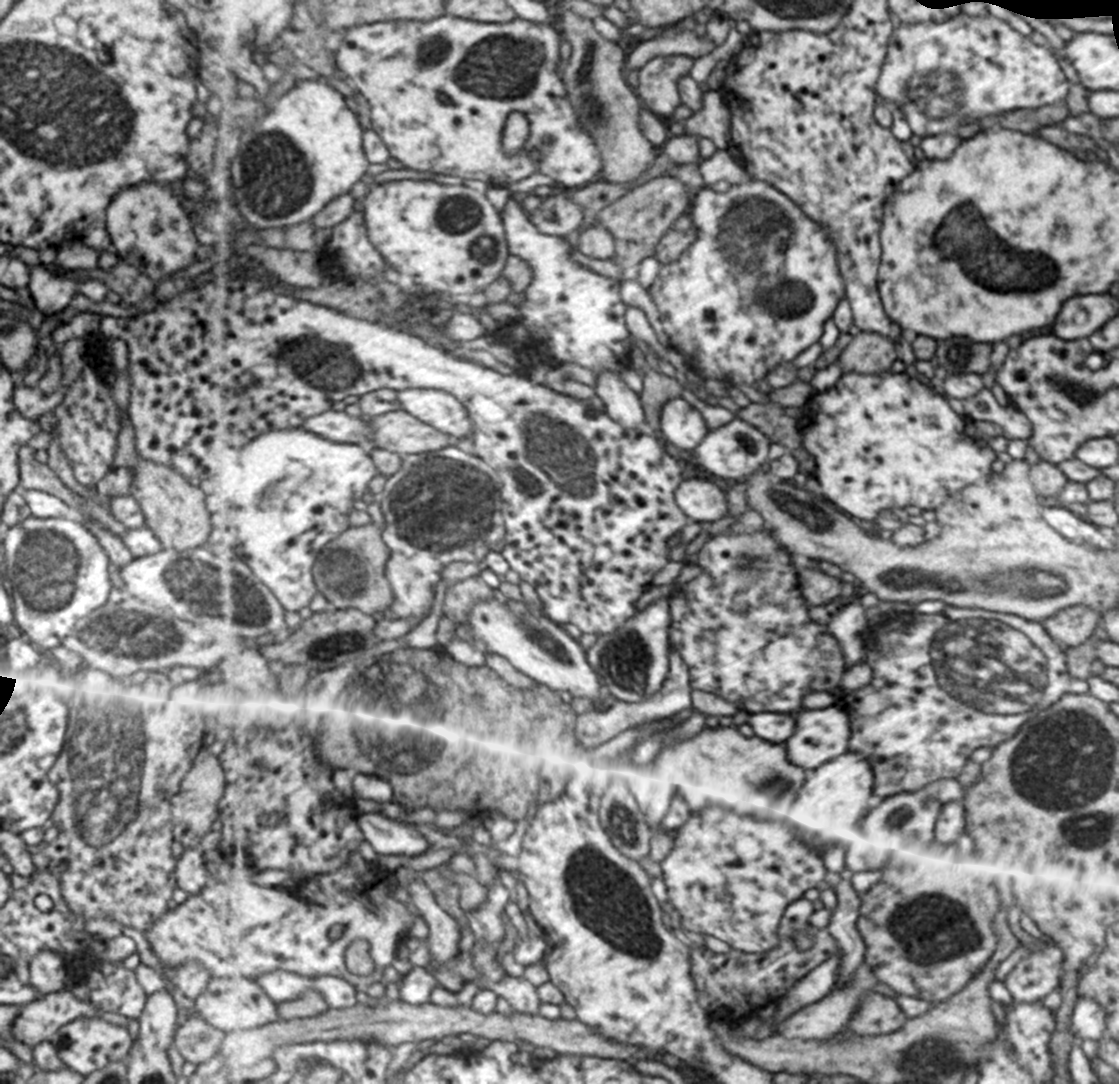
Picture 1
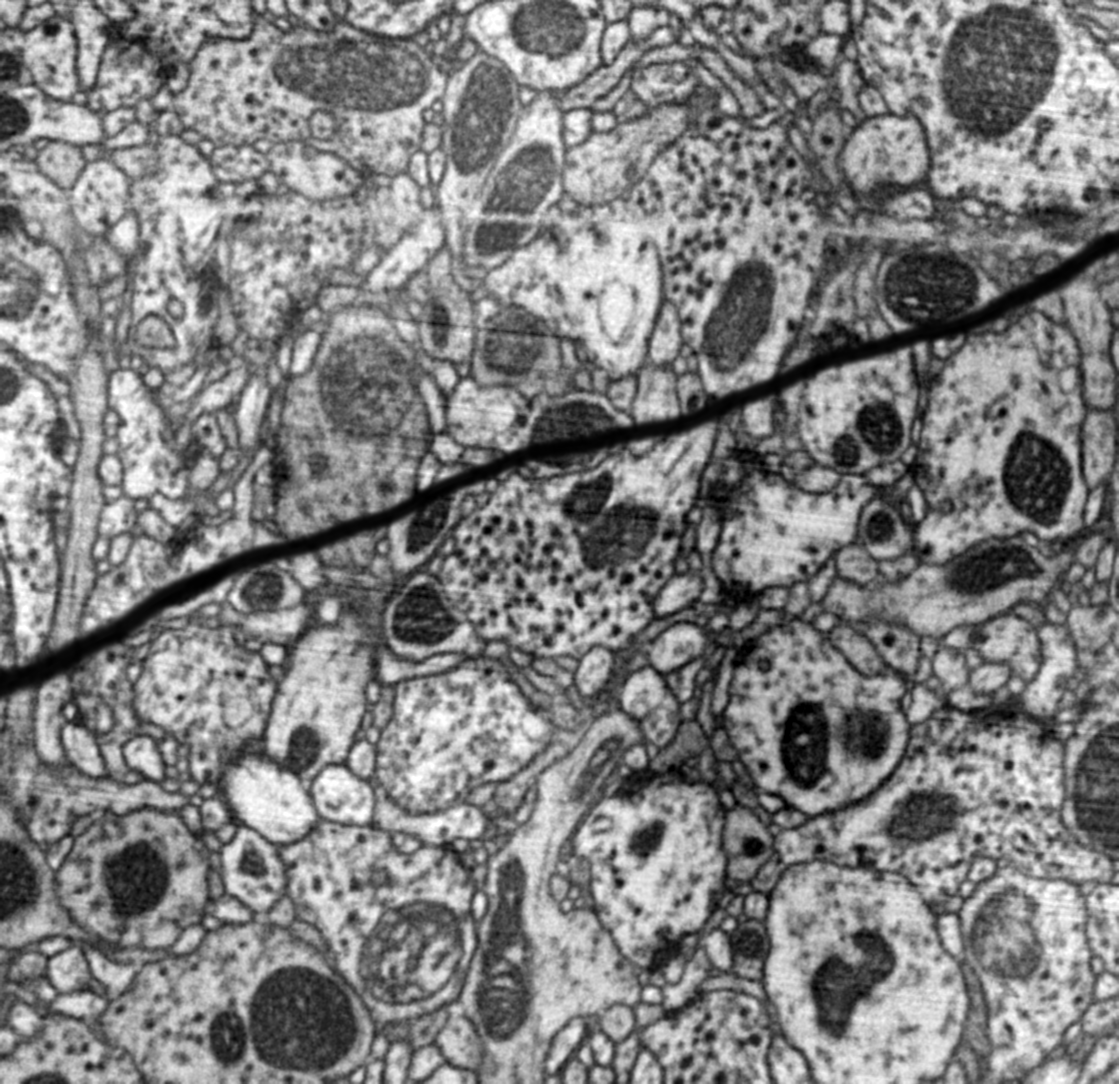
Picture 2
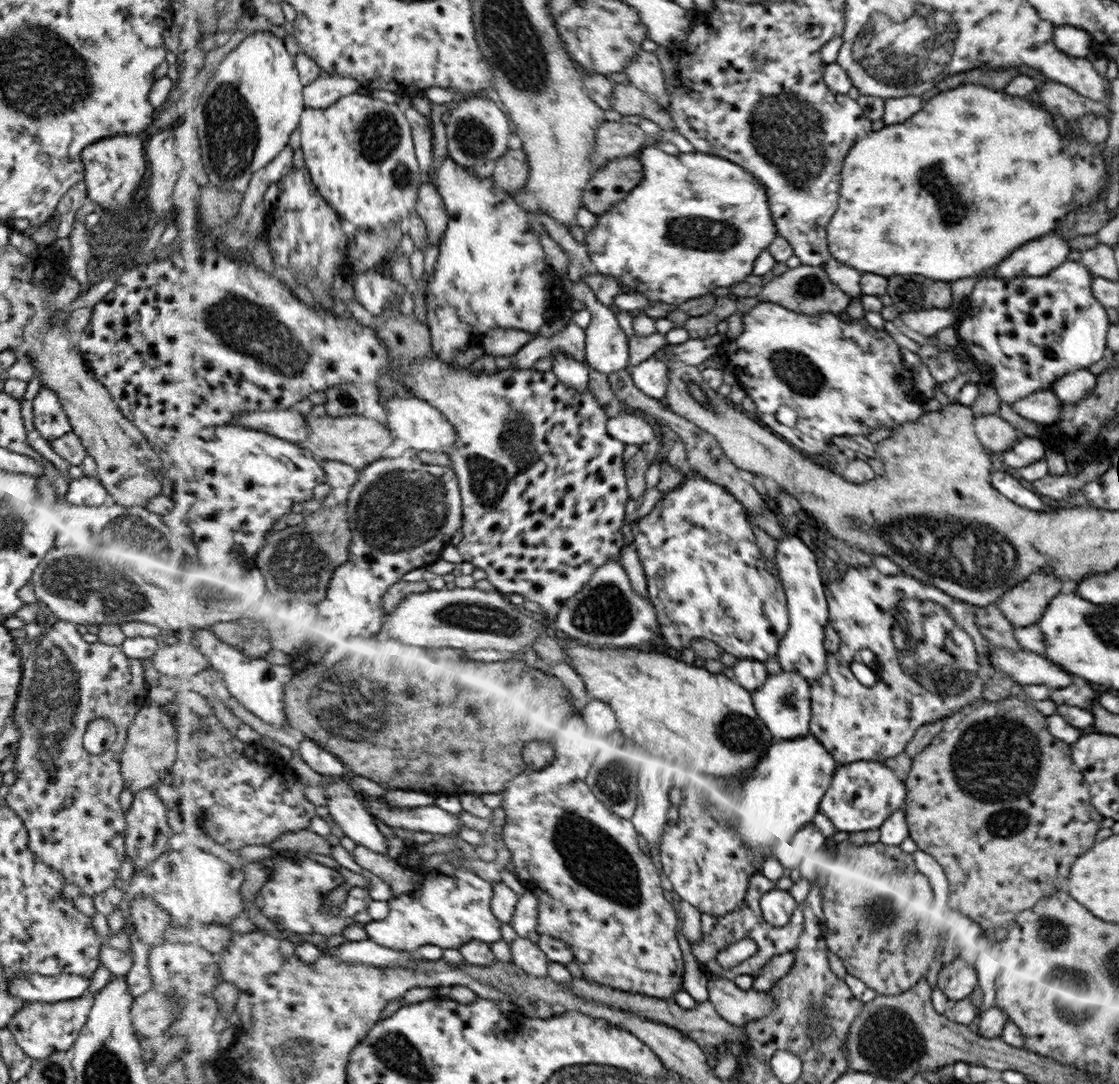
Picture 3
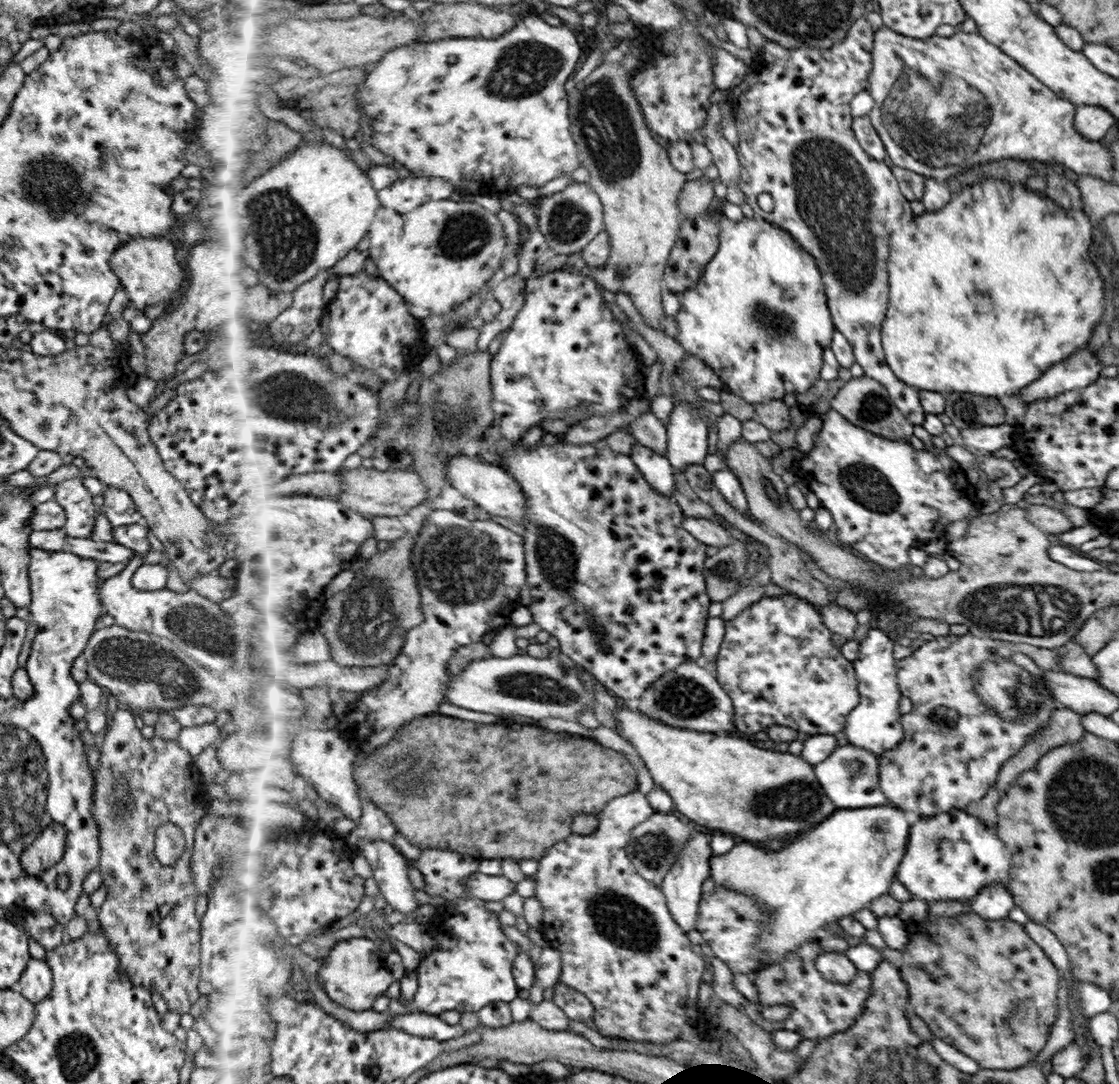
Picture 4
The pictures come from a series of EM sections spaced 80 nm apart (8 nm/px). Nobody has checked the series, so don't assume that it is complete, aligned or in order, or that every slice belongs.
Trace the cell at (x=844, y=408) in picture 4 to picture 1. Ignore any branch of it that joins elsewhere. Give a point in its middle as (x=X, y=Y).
(x=869, y=353)

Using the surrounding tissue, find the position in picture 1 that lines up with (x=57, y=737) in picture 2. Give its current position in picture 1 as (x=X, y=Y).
(x=792, y=1019)

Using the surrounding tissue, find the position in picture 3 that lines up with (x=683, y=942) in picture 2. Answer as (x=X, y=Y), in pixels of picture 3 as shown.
(x=912, y=357)

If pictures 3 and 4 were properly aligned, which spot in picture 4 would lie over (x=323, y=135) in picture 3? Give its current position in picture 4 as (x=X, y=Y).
(x=401, y=237)

